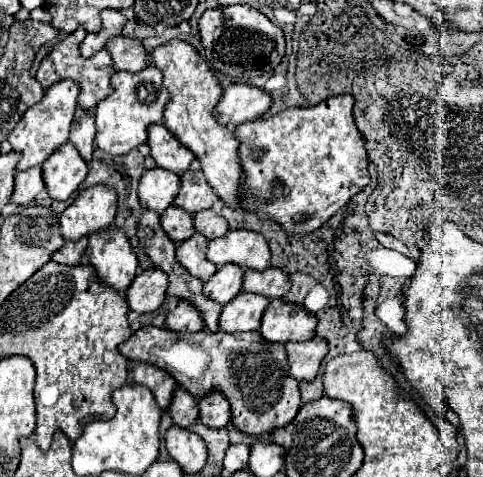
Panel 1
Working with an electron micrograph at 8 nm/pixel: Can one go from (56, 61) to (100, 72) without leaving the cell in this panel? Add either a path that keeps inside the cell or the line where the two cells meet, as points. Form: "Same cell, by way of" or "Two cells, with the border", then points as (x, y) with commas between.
Same cell, by way of (66, 75)

